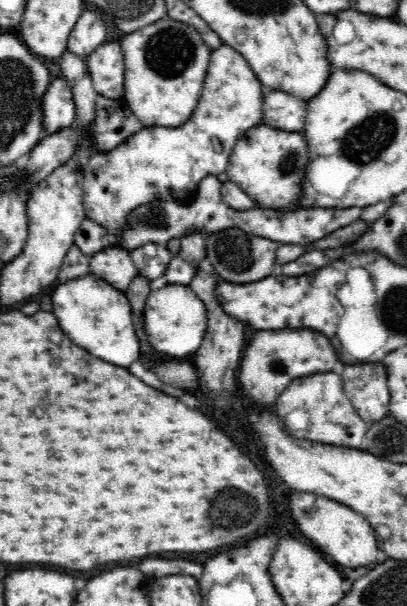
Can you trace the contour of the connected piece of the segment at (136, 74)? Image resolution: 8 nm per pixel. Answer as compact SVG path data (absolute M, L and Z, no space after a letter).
M165 17L126 35L120 45L125 63L123 98L136 117L146 127L186 123L200 99L212 53L198 31Z

